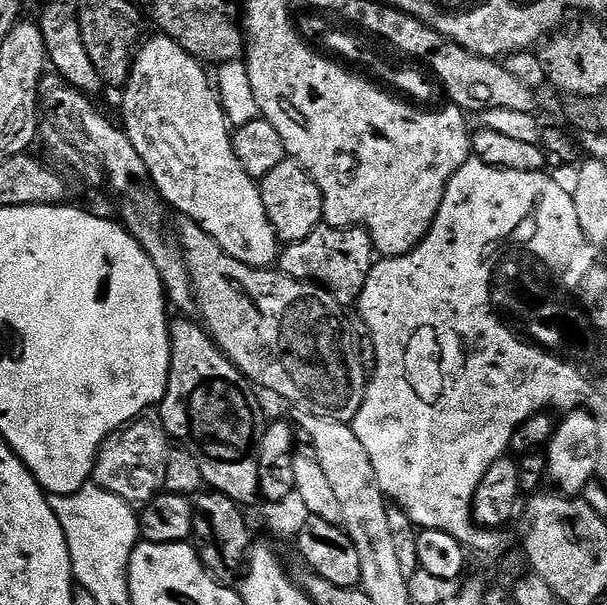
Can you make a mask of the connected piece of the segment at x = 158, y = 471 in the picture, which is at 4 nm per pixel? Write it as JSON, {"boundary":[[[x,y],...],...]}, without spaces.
{"boundary":[[[147,419],[136,420],[130,427],[112,433],[100,445],[92,473],[94,484],[117,495],[133,507],[147,504],[164,486],[164,466],[169,452],[169,438],[166,432],[154,420],[143,420]]]}

